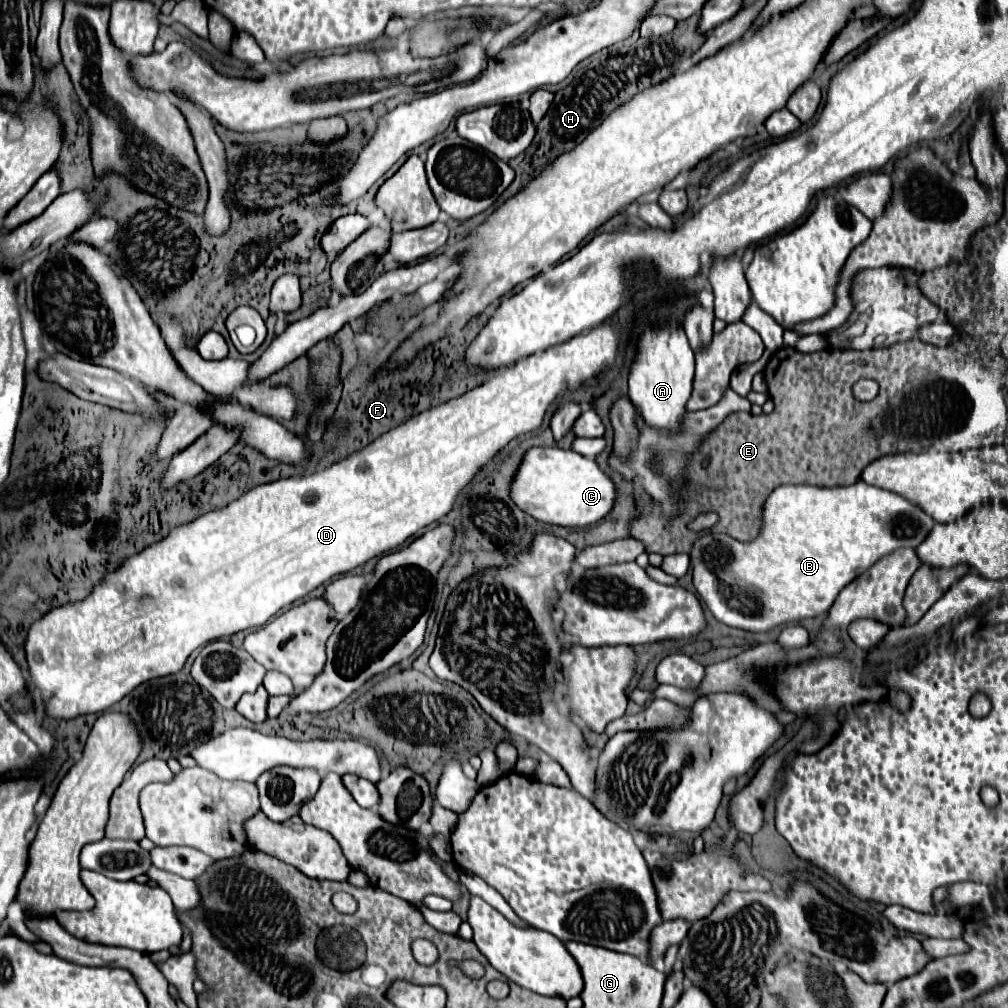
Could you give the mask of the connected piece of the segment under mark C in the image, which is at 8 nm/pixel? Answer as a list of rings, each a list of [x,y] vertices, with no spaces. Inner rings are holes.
[[[546,446],[524,452],[510,482],[510,498],[518,508],[522,508],[522,512],[540,522],[584,528],[596,524],[610,512],[612,500],[616,498],[616,488],[594,460],[588,460],[572,450]]]

